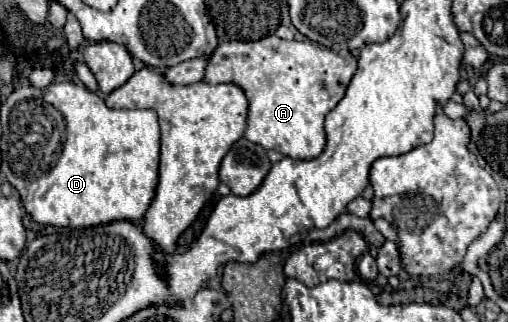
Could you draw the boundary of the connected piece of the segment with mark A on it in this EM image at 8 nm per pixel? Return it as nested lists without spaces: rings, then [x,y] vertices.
[[[268,35],[258,41],[230,41],[216,47],[204,81],[238,83],[250,101],[244,137],[264,149],[280,151],[292,159],[314,159],[326,147],[324,117],[344,97],[356,71],[354,55],[340,55],[308,39],[286,41]]]

